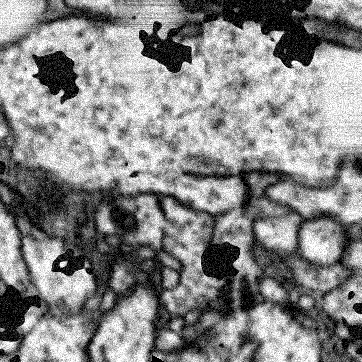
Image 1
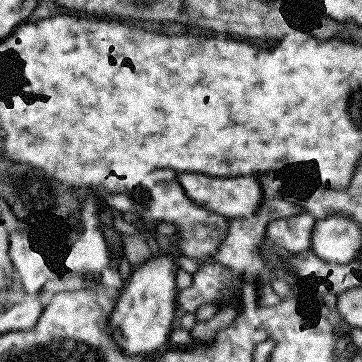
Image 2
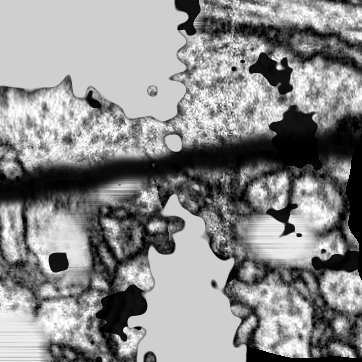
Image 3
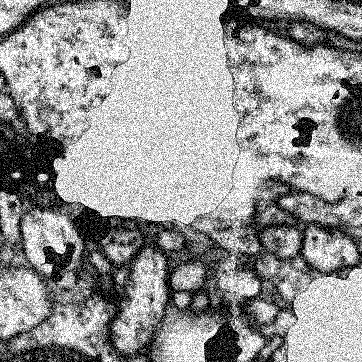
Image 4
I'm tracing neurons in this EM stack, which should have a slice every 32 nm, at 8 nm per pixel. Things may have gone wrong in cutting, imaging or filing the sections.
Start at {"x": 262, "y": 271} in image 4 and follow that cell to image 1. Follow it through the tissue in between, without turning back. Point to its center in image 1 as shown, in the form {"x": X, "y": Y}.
{"x": 324, "y": 279}

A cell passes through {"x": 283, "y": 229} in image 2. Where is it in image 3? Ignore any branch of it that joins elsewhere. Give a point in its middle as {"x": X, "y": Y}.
{"x": 271, "y": 197}

